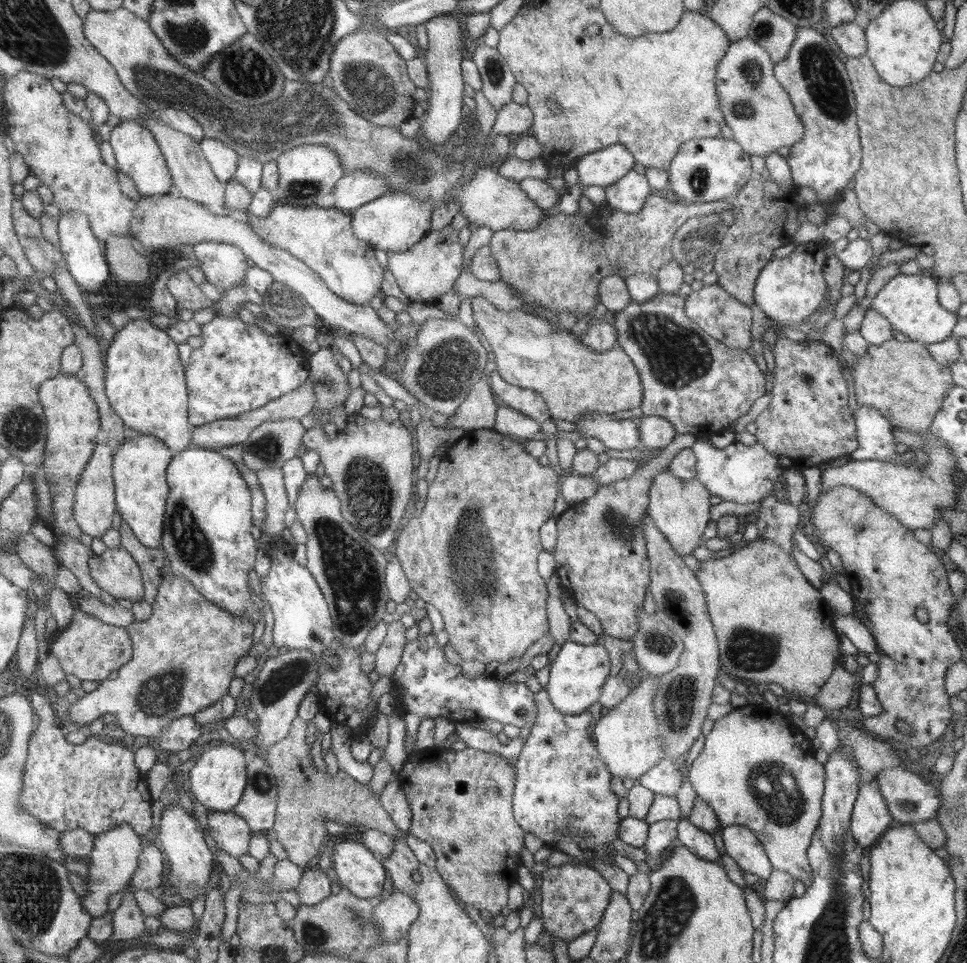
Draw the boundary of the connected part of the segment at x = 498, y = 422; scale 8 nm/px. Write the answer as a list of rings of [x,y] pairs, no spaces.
[[[499,403],[495,418],[495,431],[507,436],[532,438],[540,432],[540,423],[532,418]]]

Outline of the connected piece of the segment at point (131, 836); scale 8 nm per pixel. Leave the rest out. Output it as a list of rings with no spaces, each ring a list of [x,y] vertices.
[[[123,822],[102,834],[95,835],[90,866],[85,880],[88,892],[81,897],[82,906],[93,918],[104,916],[108,911],[108,898],[116,892],[124,891],[137,869],[138,859],[143,849],[142,839],[130,824]]]

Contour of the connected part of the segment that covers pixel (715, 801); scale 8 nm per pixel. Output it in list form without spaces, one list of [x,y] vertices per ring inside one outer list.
[[[748,702],[714,721],[700,754],[688,770],[688,782],[697,796],[715,812],[720,825],[742,825],[750,829],[762,843],[773,868],[787,872],[804,886],[810,886],[813,881],[807,850],[822,814],[826,778],[824,765],[817,762],[815,750],[789,715]]]

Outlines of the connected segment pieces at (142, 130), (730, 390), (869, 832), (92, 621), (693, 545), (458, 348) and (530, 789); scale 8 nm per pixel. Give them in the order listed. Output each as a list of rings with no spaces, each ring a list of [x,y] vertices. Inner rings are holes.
[[[122,121],[111,131],[110,144],[116,155],[116,168],[134,180],[137,190],[142,195],[172,193],[172,177],[164,155],[160,151],[153,134],[139,122]]]
[[[659,292],[656,296],[653,296],[646,302],[634,302],[631,303],[621,312],[615,314],[614,326],[616,327],[617,340],[621,349],[630,357],[630,360],[635,364],[638,374],[641,378],[643,386],[643,399],[642,399],[642,412],[644,415],[654,415],[669,420],[675,432],[677,434],[693,434],[700,439],[711,438],[717,433],[722,433],[724,430],[730,429],[729,425],[736,421],[741,416],[744,416],[750,410],[750,407],[760,396],[766,392],[766,379],[765,374],[760,371],[758,364],[754,361],[748,351],[741,348],[730,348],[723,342],[712,338],[707,332],[704,332],[700,325],[696,324],[693,320],[690,320],[685,313],[685,298],[675,294],[666,294]]]
[[[876,781],[859,785],[850,830],[856,842],[869,850],[892,824],[892,815]]]
[[[76,610],[66,631],[57,632],[49,643],[49,654],[65,675],[73,674],[82,680],[103,681],[133,657],[133,646],[126,628],[111,626]]]
[[[666,468],[652,479],[648,515],[658,532],[662,532],[672,550],[684,558],[704,544],[703,534],[710,522],[711,495],[698,479],[684,481]]]
[[[429,318],[418,330],[415,344],[404,346],[406,363],[395,380],[435,412],[453,415],[485,370],[492,368],[488,352],[475,331],[459,318]]]
[[[541,688],[536,694],[534,694],[534,700],[536,703],[537,718],[535,723],[531,727],[530,735],[526,740],[526,743],[523,744],[521,753],[518,755],[516,761],[516,778],[515,778],[515,789],[513,792],[512,806],[514,818],[517,820],[517,823],[522,827],[522,830],[526,833],[532,833],[535,837],[538,837],[542,840],[544,846],[547,846],[552,851],[564,852],[568,856],[572,856],[576,862],[580,862],[584,865],[591,866],[594,861],[612,861],[614,863],[613,857],[608,853],[608,849],[613,849],[610,842],[612,840],[619,838],[618,827],[621,818],[618,814],[618,803],[620,799],[612,791],[612,775],[610,771],[606,769],[604,765],[604,760],[601,759],[599,755],[597,744],[592,737],[592,730],[594,725],[594,719],[589,711],[584,711],[582,714],[564,714],[562,711],[559,711],[549,699],[548,693],[545,688]]]

